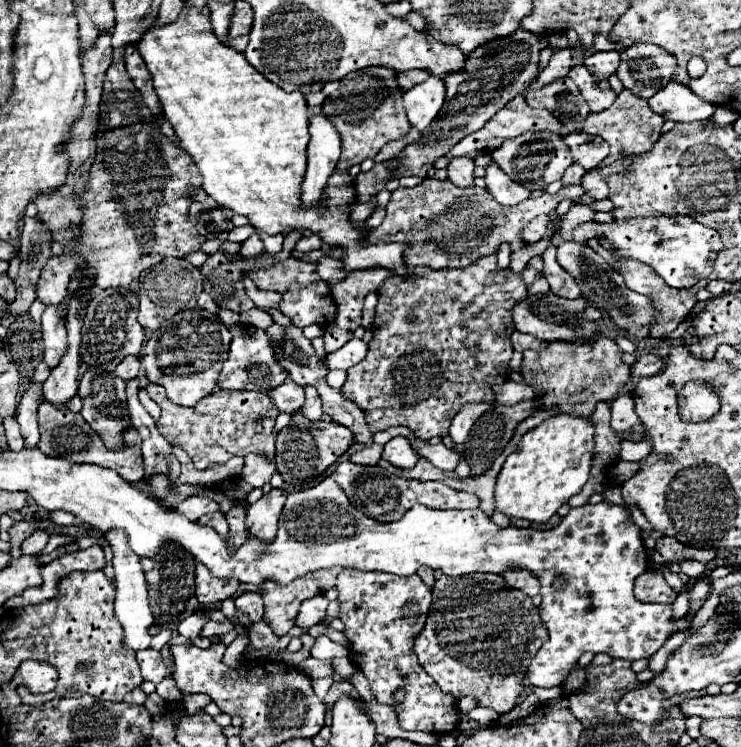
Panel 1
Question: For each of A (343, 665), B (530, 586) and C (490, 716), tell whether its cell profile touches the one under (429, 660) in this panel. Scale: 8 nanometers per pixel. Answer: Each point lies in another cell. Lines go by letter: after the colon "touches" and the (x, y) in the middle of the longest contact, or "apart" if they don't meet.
A: apart
B: touches (515, 587)
C: touches (490, 708)

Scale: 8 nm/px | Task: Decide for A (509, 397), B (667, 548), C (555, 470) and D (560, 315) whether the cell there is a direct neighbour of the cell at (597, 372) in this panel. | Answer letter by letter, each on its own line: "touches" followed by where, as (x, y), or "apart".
A: touches (532, 386)
B: apart
C: touches (572, 413)
D: touches (573, 340)

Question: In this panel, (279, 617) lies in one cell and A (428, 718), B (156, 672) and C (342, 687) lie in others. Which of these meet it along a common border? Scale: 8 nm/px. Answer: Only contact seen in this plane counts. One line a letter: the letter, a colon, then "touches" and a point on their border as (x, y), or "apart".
A: touches (337, 576)
B: apart
C: apart

